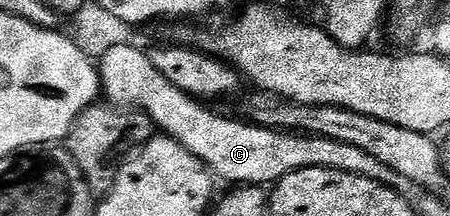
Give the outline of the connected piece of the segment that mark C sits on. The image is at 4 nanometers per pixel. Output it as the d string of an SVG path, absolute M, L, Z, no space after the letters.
M126 44L111 46L99 59L99 75L101 91L108 103L119 108L140 110L146 117L149 115L161 127L158 129L164 135L175 138L202 160L218 181L230 180L233 186L272 186L295 170L331 168L378 180L380 184L387 184L402 194L410 191L409 181L355 146L328 140L326 136L263 128L260 124L246 122L241 118L232 120L229 116L216 116L209 109L212 107L198 102L179 90L179 86L167 82L167 78L163 78L163 74L151 66L148 51L132 49Z

